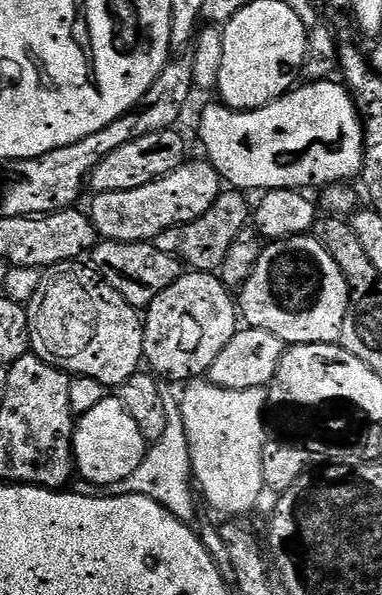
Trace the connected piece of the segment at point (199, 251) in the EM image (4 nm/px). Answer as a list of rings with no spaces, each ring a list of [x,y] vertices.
[[[237,189],[223,190],[206,213],[160,232],[152,240],[154,247],[160,249],[160,253],[176,257],[190,271],[217,272],[224,257],[228,257],[228,249],[232,249],[232,241],[236,241],[236,236],[251,222],[252,203],[246,199],[249,198]]]

